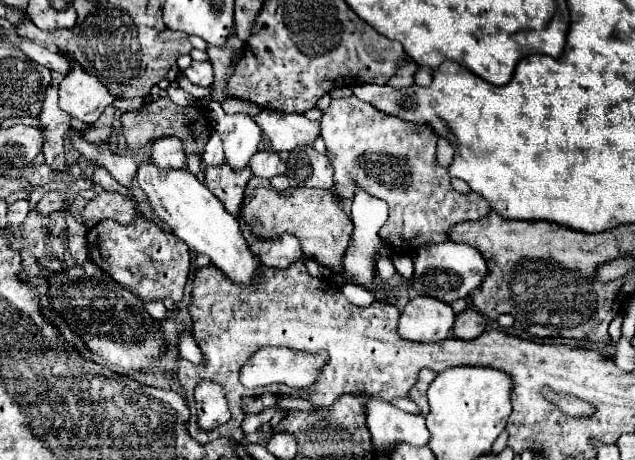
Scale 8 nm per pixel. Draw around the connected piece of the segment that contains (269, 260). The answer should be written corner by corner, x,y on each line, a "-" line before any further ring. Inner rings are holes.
281,233
275,239
263,239
263,241
253,241
251,249
261,255
263,265
267,267
281,267
285,269
293,261
299,259
299,241
297,237
289,233

